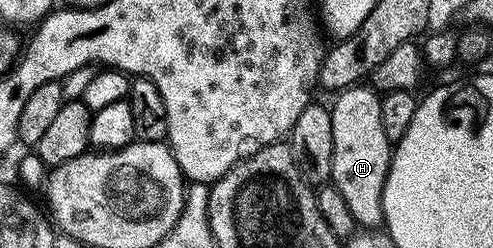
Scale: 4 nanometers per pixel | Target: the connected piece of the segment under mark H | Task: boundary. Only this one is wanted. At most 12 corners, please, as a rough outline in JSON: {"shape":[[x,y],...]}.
{"shape":[[336,92],[330,184],[356,226],[384,224],[393,142],[380,94]]}

